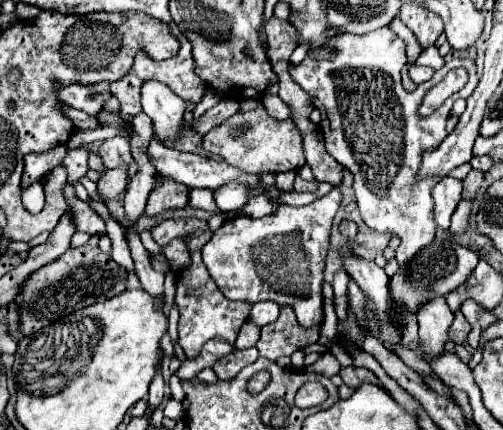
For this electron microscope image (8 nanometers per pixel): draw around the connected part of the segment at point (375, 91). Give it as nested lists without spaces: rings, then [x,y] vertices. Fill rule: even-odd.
[[[379,28],[363,36],[341,34],[329,44],[335,48],[335,54],[329,60],[317,62],[307,58],[299,66],[289,68],[289,72],[303,90],[313,90],[311,100],[321,112],[319,130],[325,140],[325,148],[353,174],[353,192],[363,222],[369,228],[375,224],[377,232],[393,232],[401,238],[395,258],[405,268],[421,248],[433,242],[437,228],[433,222],[431,188],[439,182],[439,178],[417,180],[421,154],[425,150],[435,150],[445,140],[445,122],[453,100],[457,96],[473,94],[477,86],[475,60],[447,60],[429,82],[423,82],[417,90],[407,92],[401,84],[401,70],[407,62],[405,42],[389,28]],[[453,68],[467,70],[467,84],[461,92],[447,98],[435,112],[421,118],[419,104],[423,96]]]

